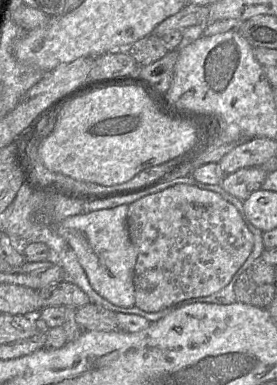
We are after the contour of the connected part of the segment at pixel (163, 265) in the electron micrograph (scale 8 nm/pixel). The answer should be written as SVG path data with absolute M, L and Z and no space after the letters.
M177 184L128 206L127 228L137 249L134 306L157 312L177 302L226 287L251 254L253 235L237 209L220 194Z

